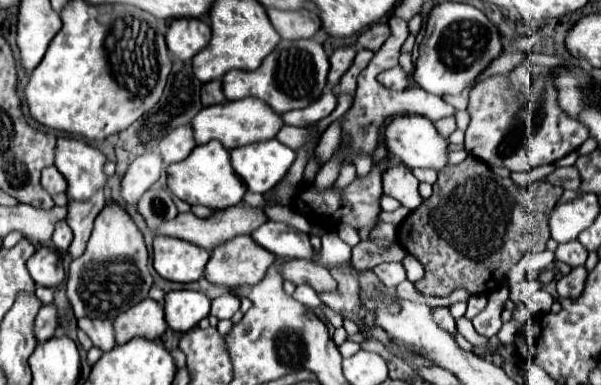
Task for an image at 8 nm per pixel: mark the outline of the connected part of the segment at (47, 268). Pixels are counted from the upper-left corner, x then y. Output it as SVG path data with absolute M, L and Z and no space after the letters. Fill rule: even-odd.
M41 247L35 255L27 261L27 269L37 285L43 287L57 287L65 279L61 253L55 247Z

